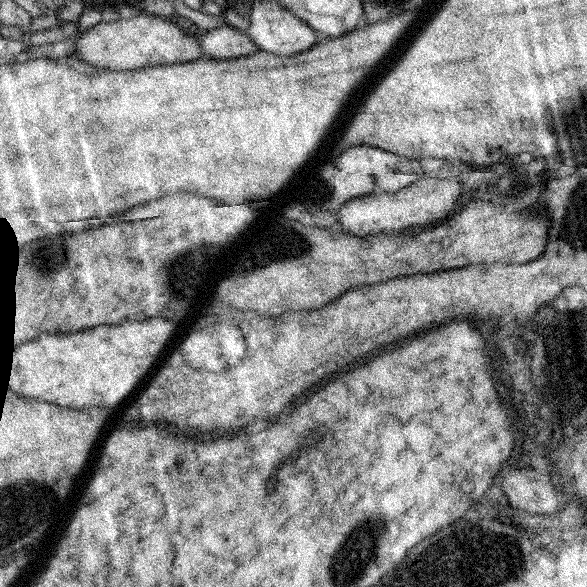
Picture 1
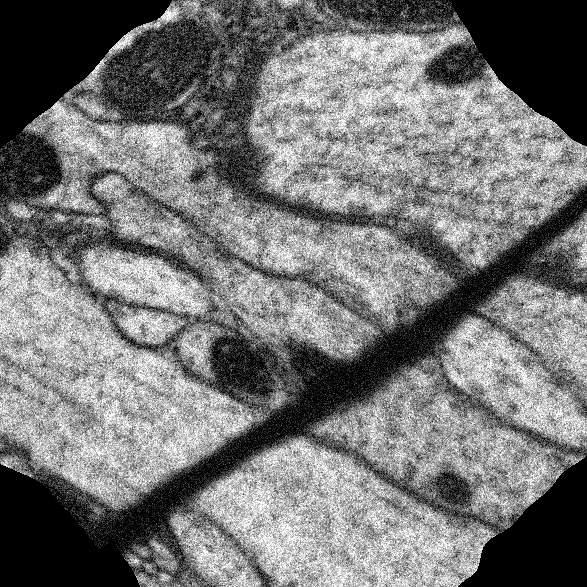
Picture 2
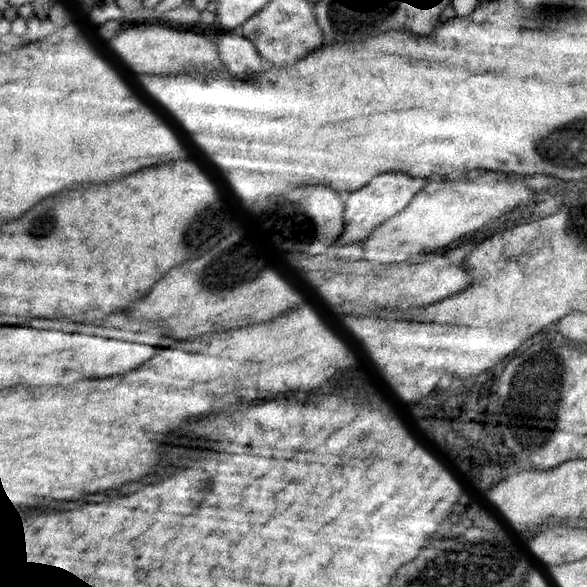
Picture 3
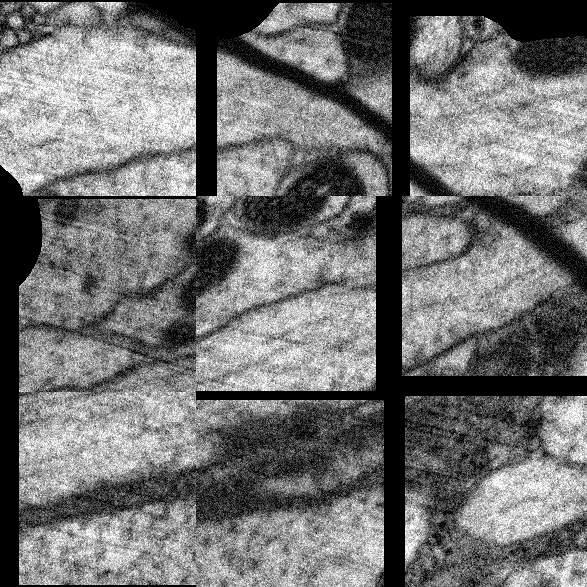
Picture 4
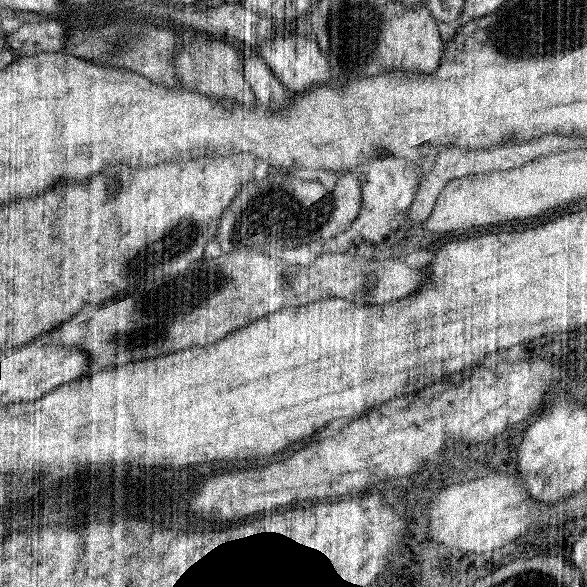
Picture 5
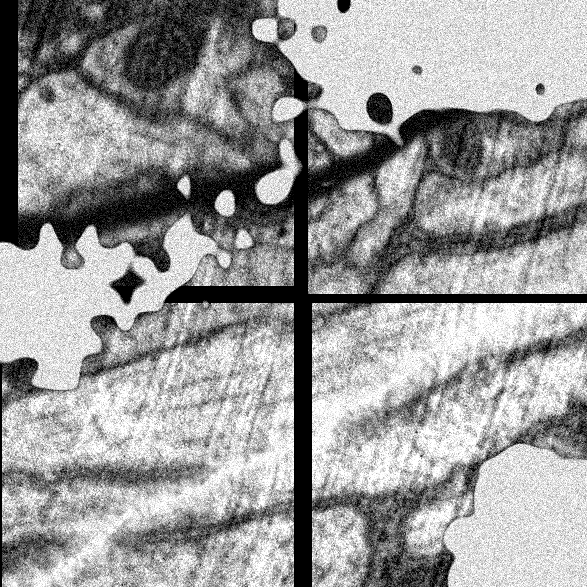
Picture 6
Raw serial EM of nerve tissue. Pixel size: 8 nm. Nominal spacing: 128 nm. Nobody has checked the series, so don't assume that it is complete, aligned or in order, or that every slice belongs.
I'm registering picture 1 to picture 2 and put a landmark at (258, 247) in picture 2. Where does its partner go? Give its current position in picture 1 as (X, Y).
(370, 301)

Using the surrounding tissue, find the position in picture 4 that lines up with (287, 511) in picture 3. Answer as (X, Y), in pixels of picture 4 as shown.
(272, 521)

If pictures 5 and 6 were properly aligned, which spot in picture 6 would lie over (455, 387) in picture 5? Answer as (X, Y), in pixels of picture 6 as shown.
(463, 383)

